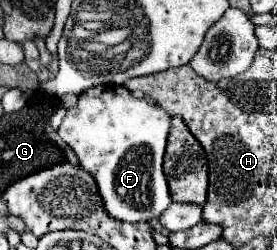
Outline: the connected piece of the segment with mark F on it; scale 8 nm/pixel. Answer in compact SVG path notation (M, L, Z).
M121 85L91 87L85 93L81 93L77 105L67 111L61 123L61 139L75 151L81 169L89 171L95 177L99 185L99 193L105 201L105 209L113 219L129 221L129 223L151 221L171 205L171 195L163 173L163 155L167 147L171 119L173 117L167 111L163 111L159 105L153 105L147 99L133 97Z

